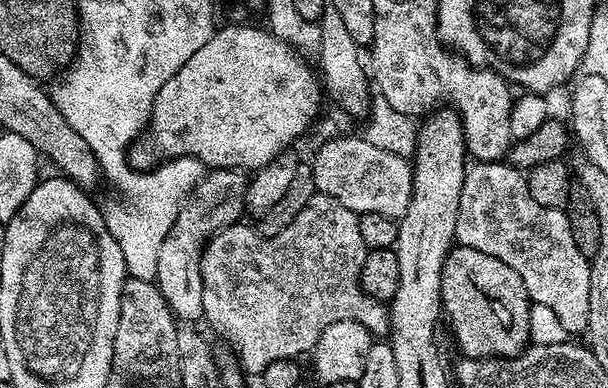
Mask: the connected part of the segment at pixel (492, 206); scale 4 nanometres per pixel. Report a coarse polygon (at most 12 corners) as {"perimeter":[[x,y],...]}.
{"perimeter":[[467,169],[455,241],[586,331],[589,257],[521,169]]}

